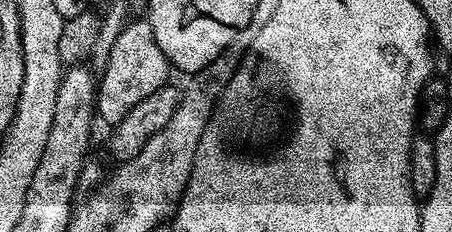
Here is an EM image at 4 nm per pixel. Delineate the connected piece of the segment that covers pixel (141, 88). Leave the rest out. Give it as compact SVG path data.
M146 17L132 18L124 25L121 33L110 50L109 61L97 79L97 94L94 99L94 110L98 118L108 125L114 125L126 117L140 101L145 101L157 89L168 86L167 71L169 64L157 37L153 37L153 25Z

